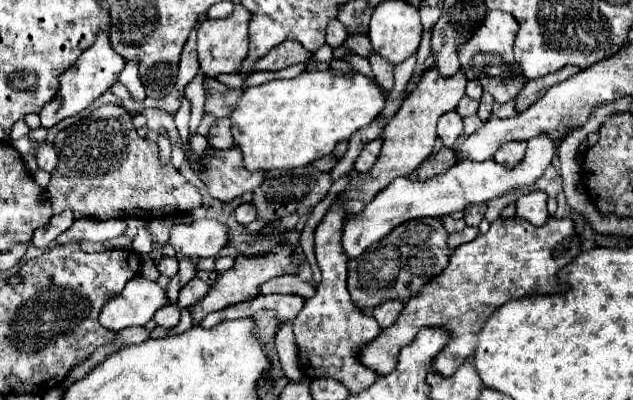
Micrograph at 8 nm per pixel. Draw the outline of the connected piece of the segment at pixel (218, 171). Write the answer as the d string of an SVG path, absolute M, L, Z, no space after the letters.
M238 148L206 150L190 168L208 186L212 198L222 202L234 200L246 192L256 190L264 182L264 172L248 172Z

